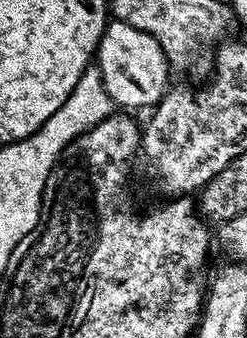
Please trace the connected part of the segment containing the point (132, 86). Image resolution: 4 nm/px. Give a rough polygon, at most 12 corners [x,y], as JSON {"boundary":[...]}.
{"boundary":[[111,19],[98,43],[102,88],[153,109],[172,66],[152,34]]}

